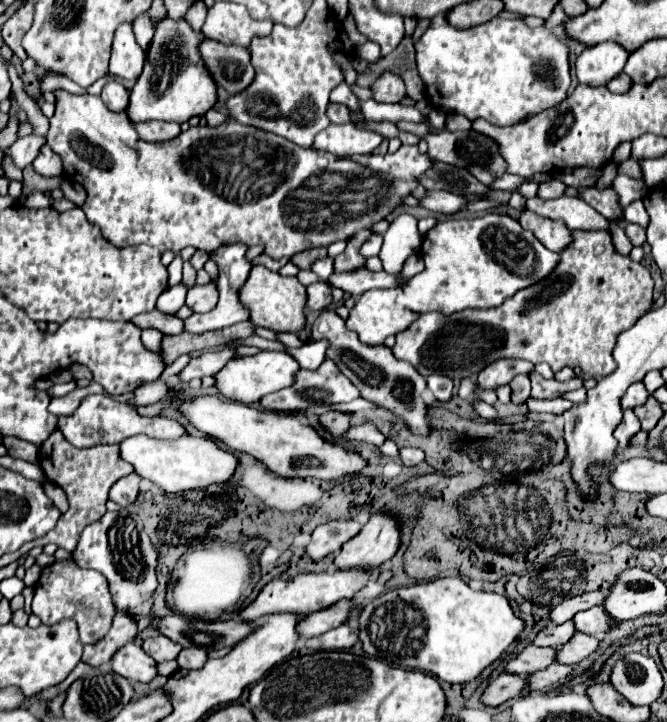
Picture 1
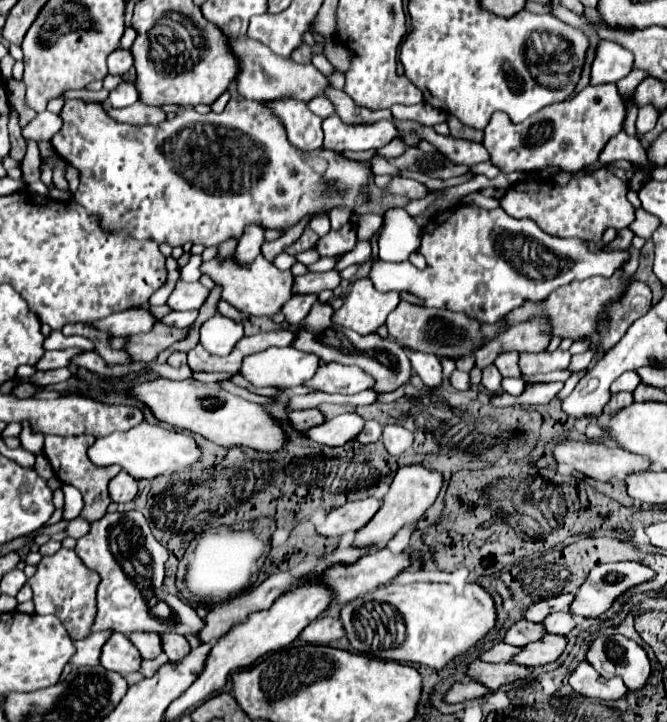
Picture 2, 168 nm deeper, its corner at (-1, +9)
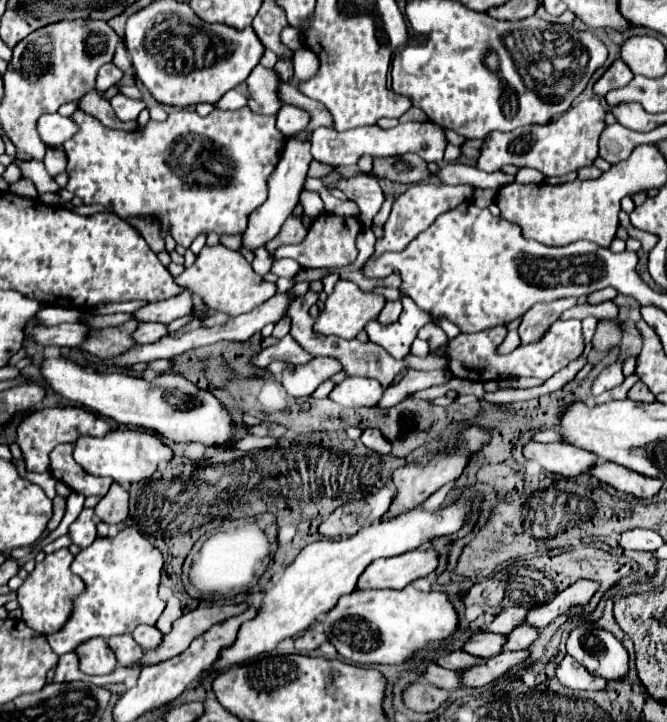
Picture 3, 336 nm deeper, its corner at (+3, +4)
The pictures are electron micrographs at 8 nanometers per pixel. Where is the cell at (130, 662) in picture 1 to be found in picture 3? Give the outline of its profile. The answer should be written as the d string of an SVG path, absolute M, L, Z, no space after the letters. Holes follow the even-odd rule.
M93 638L77 648L81 656L81 672L85 674L111 674L117 668L117 658L105 638Z

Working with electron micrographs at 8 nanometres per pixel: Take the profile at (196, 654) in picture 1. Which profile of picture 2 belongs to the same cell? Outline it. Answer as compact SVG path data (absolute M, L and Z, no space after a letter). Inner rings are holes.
M165 633L165 635L161 635L161 649L169 657L169 661L177 661L189 653L189 643L183 635Z

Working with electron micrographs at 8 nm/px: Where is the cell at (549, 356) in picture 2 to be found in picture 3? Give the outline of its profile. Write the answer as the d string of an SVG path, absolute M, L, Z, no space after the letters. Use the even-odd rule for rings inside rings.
M559 320L549 328L549 332L537 344L521 344L507 356L495 354L495 348L503 342L507 334L505 326L487 328L475 334L459 334L457 338L449 340L447 348L447 366L453 376L467 378L467 380L505 380L513 376L535 376L541 380L551 378L555 372L565 368L571 360L581 356L583 352L583 334L581 334L581 320Z

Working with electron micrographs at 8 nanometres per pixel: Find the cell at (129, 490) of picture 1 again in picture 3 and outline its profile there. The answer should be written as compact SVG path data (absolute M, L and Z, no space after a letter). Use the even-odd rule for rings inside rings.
M113 482L109 492L95 506L95 516L107 524L117 524L125 520L127 514L129 514L129 492L121 484Z

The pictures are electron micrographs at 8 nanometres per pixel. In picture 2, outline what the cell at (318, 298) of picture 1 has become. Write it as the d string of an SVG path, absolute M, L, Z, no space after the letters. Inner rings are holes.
M295 295L289 299L289 303L285 303L281 313L285 315L285 321L291 327L297 327L305 319L305 315L309 313L309 309L315 301L317 301L317 295Z

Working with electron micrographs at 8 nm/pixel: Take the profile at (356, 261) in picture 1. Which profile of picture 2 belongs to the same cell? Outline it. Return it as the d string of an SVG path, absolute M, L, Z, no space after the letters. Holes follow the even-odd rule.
M345 223L339 231L329 231L325 237L321 237L315 245L317 253L321 257L337 257L347 251L351 251L357 243L357 231L353 223Z

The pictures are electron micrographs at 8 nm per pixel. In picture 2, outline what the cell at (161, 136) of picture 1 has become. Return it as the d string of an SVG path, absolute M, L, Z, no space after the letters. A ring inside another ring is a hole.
M137 101L133 107L125 107L125 109L113 109L107 103L103 103L103 109L109 117L113 117L119 123L131 123L131 125L157 125L161 121L165 121L165 113L159 107L149 107L141 101Z

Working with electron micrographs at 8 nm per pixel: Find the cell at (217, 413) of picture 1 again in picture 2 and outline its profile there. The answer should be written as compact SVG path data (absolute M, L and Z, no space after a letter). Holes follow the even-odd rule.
M159 377L135 385L129 395L135 401L143 403L155 415L157 421L177 429L185 429L189 433L203 435L205 439L223 447L245 445L257 451L277 451L287 439L281 429L281 423L271 419L261 405L223 391L219 383L199 383L195 379L171 381Z

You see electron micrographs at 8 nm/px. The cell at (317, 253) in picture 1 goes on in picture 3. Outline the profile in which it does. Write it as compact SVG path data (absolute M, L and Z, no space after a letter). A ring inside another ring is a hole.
M289 216L289 220L283 224L281 232L265 248L269 248L269 252L275 252L279 246L285 246L285 244L301 244L305 240L305 236L307 236L307 228L301 224L301 220Z

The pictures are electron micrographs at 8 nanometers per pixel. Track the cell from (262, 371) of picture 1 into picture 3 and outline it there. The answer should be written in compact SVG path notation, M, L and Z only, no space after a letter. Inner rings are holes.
M313 358L309 364L295 364L289 370L283 370L279 376L283 388L291 396L311 396L311 392L333 374L341 372L341 364L329 358Z

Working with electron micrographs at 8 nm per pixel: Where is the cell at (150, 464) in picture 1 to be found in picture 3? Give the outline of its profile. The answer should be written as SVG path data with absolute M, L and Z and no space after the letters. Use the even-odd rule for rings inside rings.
M127 428L127 430L113 430L105 438L81 436L75 442L73 458L91 476L109 476L119 484L133 484L133 482L141 482L141 480L151 478L161 462L171 462L173 450L167 444L163 444L159 436L155 436L151 432Z

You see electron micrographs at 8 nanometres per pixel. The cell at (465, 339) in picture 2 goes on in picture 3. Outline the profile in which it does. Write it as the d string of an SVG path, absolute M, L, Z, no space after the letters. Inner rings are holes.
M387 302L381 316L377 318L381 324L393 324L397 318L399 318L399 312L401 312L401 302Z

